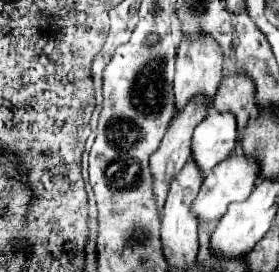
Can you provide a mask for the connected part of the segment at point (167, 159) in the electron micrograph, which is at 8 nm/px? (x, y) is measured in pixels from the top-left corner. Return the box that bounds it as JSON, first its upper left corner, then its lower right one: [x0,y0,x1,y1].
[149,98,209,212]

